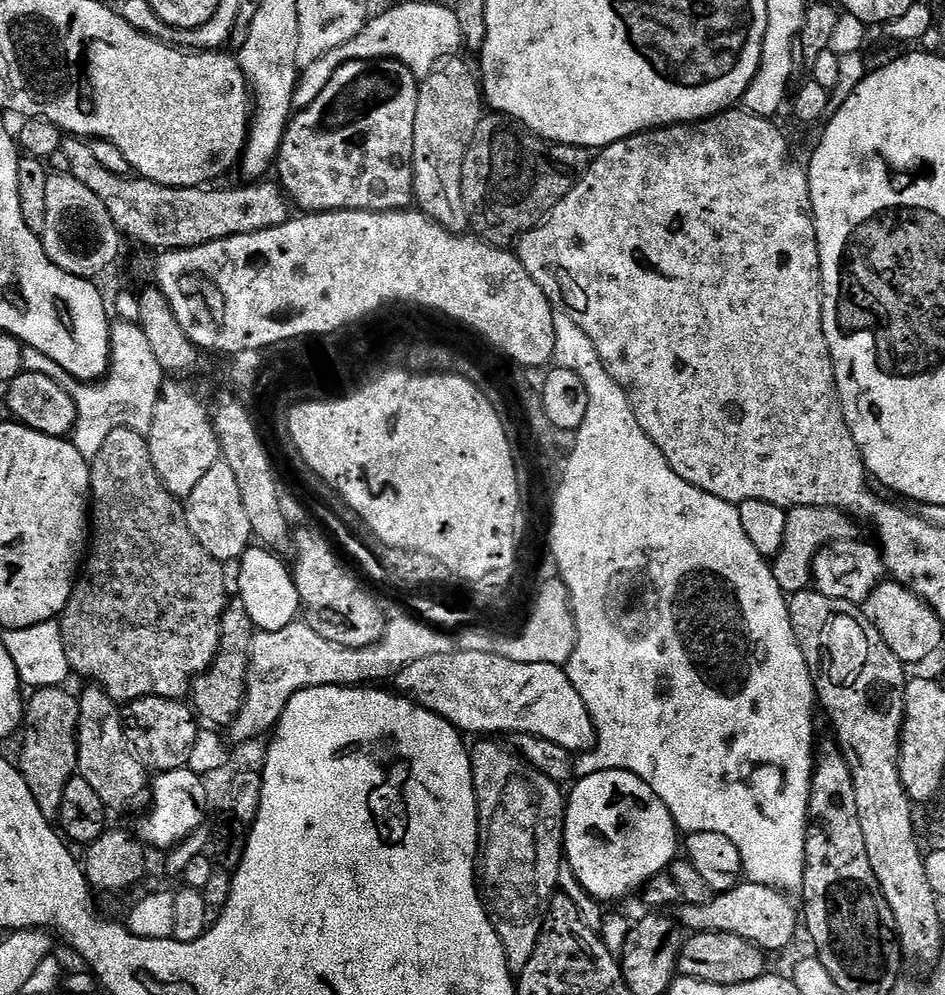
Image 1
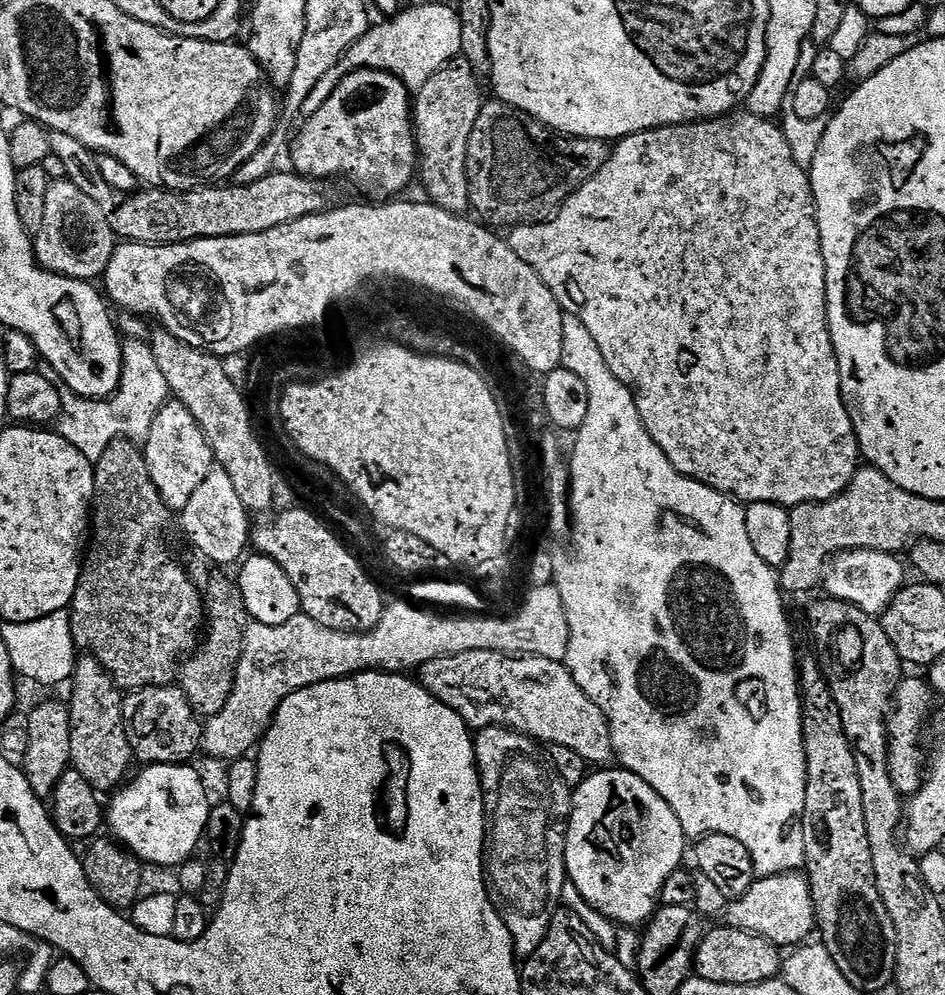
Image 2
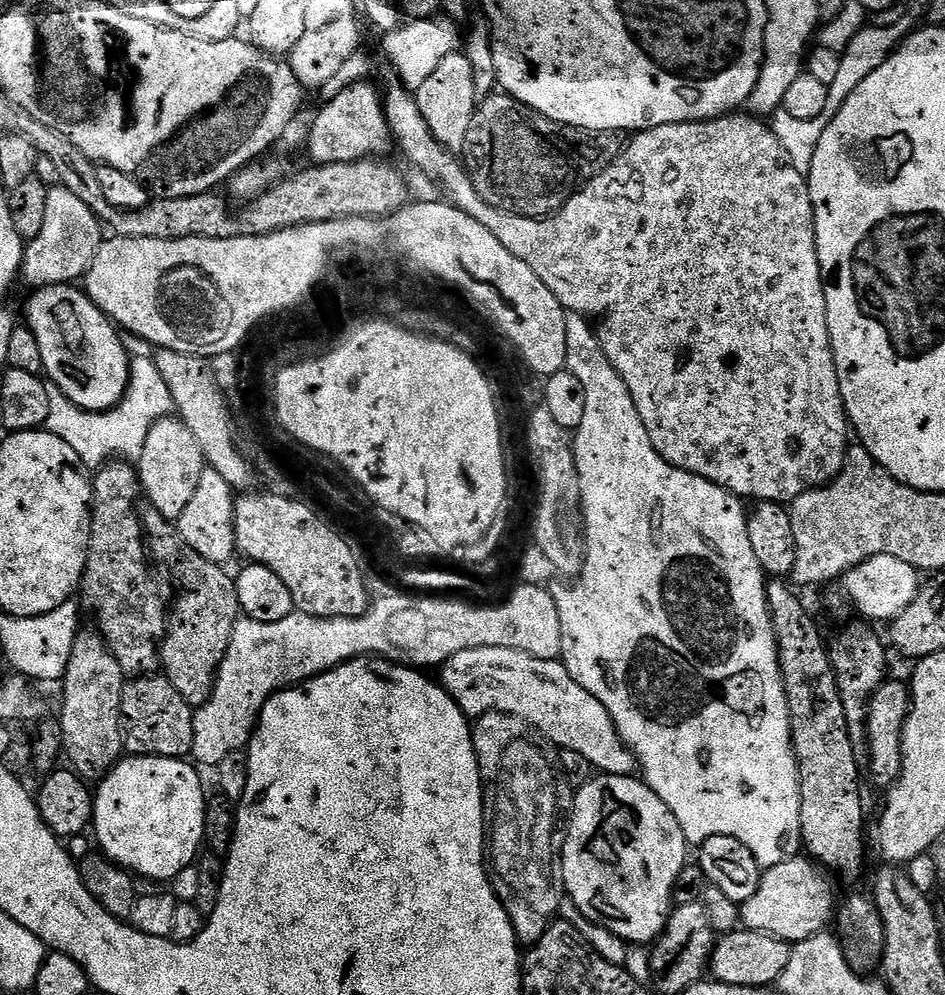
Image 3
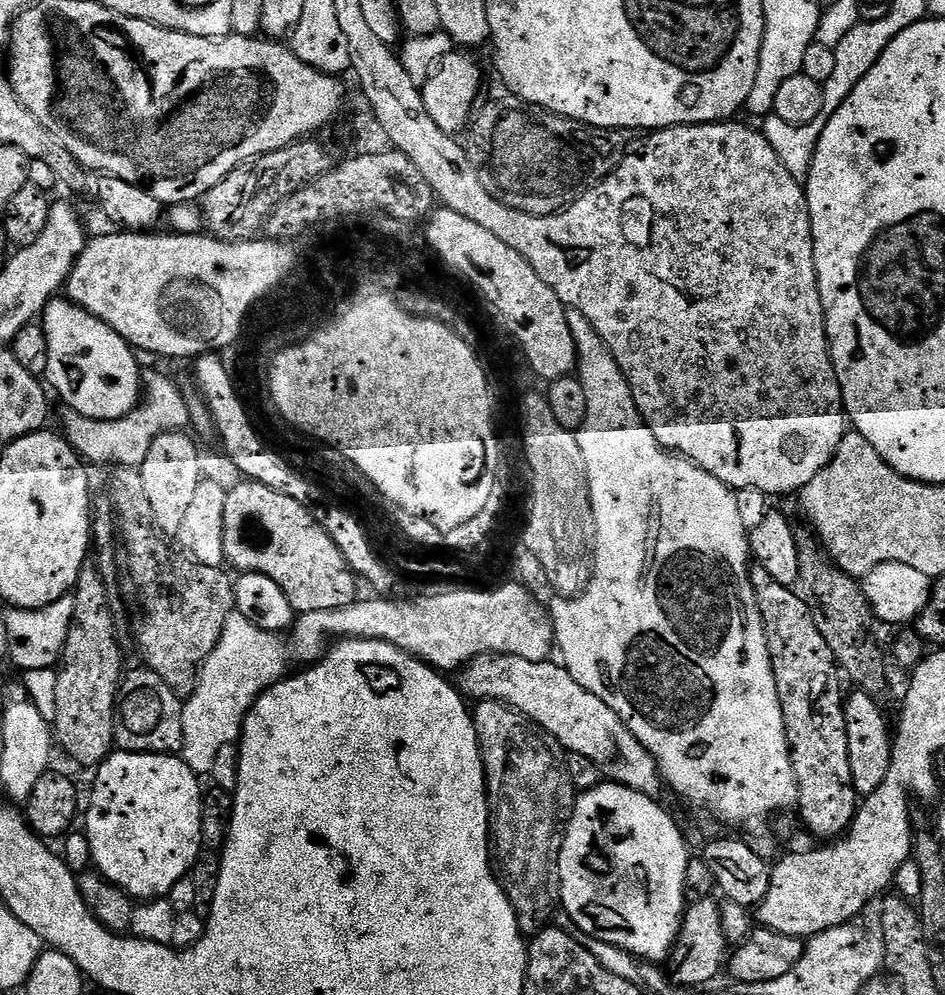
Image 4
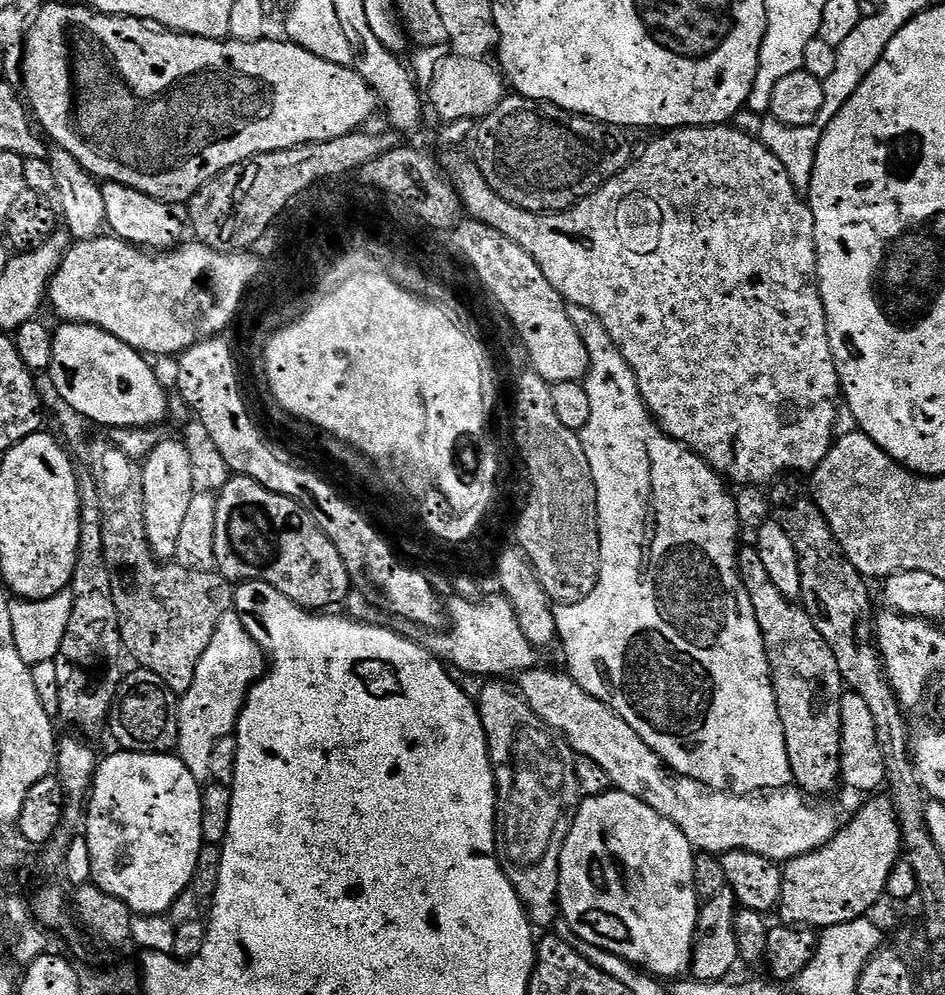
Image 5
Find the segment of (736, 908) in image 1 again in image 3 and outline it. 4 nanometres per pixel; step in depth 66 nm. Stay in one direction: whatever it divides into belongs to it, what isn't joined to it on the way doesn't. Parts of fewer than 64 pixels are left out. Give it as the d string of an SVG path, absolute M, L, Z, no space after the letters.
M797 854L788 860L778 862L778 866L773 868L763 869L758 890L745 904L740 905L740 924L752 932L761 932L776 940L786 940L791 945L823 933L833 923L838 911L836 892L824 876L827 876L825 869L804 854Z

